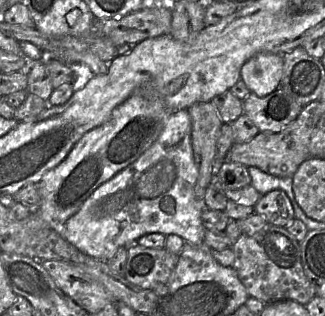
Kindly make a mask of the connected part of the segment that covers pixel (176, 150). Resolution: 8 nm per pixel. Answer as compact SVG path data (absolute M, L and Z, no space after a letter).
M187 109L168 112L163 128L148 149L101 184L66 222L48 226L81 252L102 261L108 261L118 248L129 247L147 233L176 234L190 244L204 242L206 229L201 220L204 206L195 194L199 169L194 159L191 131L191 117Z

